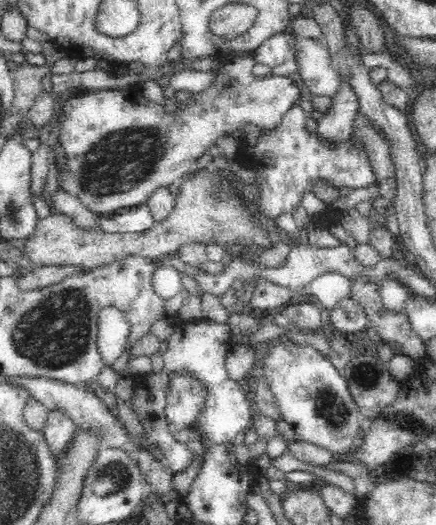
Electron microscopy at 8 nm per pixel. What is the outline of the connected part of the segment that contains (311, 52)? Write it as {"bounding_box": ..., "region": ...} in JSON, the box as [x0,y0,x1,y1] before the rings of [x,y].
{"bounding_box":[291,35,339,98],"region":[[[292,35],[291,52],[298,61],[298,72],[303,84],[313,96],[334,98],[338,91],[339,74],[331,59],[330,51],[320,46],[316,39]]]}

